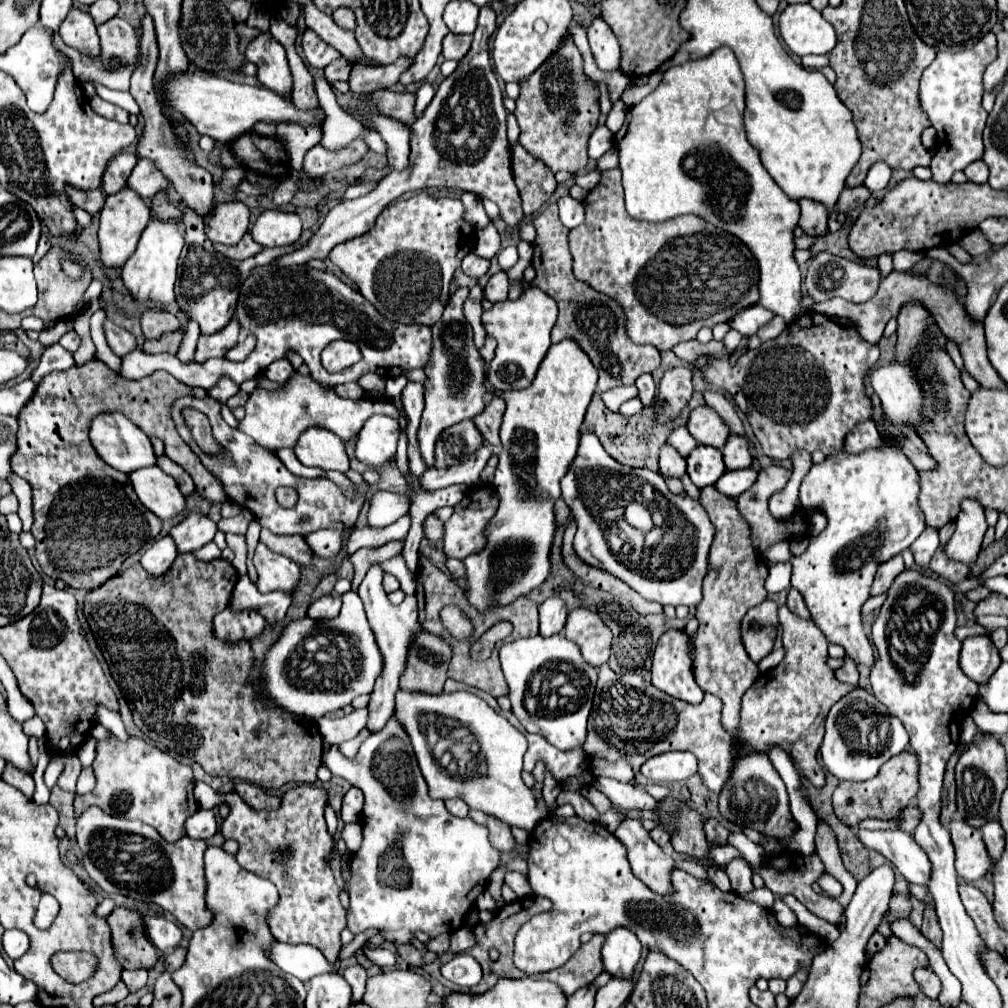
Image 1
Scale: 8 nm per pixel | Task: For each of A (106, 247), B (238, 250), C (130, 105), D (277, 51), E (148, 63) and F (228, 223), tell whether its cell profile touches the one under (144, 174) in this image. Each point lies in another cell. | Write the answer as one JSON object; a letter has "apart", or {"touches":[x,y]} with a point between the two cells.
{"A":{"touches":[136,193]},"B":"apart","C":"apart","D":"apart","E":{"touches":[157,168]},"F":"apart"}

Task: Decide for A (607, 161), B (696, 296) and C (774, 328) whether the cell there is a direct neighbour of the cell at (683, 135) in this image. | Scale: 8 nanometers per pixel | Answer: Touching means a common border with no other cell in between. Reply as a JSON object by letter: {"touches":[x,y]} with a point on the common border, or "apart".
{"A":{"touches":[618,155]},"B":{"touches":[702,219]},"C":{"touches":[782,317]}}

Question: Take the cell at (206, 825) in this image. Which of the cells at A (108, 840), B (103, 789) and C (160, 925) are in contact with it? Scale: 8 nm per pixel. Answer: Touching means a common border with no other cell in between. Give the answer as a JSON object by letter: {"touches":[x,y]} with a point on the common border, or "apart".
{"A":{"touches":[195,838]},"B":{"touches":[186,818]},"C":"apart"}

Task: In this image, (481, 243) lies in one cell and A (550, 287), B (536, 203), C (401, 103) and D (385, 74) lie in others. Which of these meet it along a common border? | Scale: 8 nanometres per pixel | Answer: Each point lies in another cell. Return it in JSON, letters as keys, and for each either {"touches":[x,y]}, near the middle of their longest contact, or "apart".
{"A":"apart","B":"apart","C":"apart","D":"apart"}

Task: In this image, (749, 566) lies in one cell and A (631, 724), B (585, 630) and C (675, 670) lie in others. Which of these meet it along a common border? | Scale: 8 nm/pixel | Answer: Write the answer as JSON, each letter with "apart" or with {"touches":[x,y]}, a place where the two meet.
{"A":{"touches":[720,713]},"B":"apart","C":{"touches":[694,676]}}

